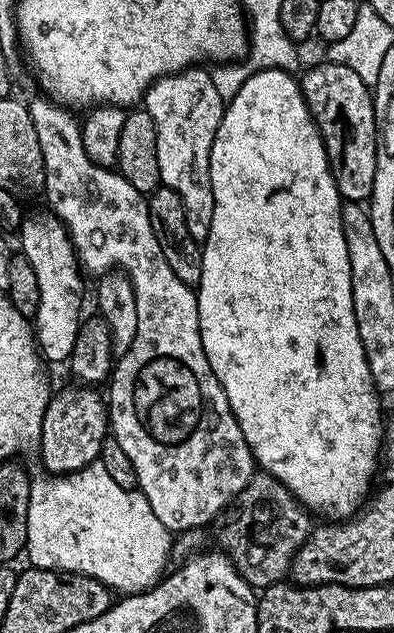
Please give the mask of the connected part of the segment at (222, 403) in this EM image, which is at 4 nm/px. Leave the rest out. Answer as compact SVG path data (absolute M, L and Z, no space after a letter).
M48 97L28 99L27 105L31 112L31 120L35 124L35 136L39 136L39 148L43 152L43 164L45 165L45 188L43 198L49 201L48 209L56 214L57 218L69 229L69 239L77 250L77 261L80 262L82 271L86 275L100 276L106 273L107 268L120 268L129 275L135 288L135 305L139 307L139 332L135 332L135 340L131 340L131 348L116 359L111 375L111 381L107 386L107 405L109 407L109 429L111 436L118 441L119 448L127 454L128 467L133 468L137 476L136 489L151 504L155 516L159 516L162 524L170 532L184 532L186 530L201 530L205 525L212 523L220 515L221 511L232 502L243 488L251 480L255 473L253 461L253 449L243 440L243 428L239 428L239 420L235 420L235 412L231 412L231 404L227 404L227 392L219 384L215 372L211 372L211 364L207 364L207 352L203 352L203 340L199 328L199 308L197 307L197 295L194 287L183 284L175 272L171 272L171 264L167 264L167 256L163 256L163 248L159 248L159 240L153 231L151 216L149 215L149 203L146 195L140 194L116 169L107 168L95 164L83 148L83 136L81 135L81 122L73 119L74 111L66 108L62 103Z

